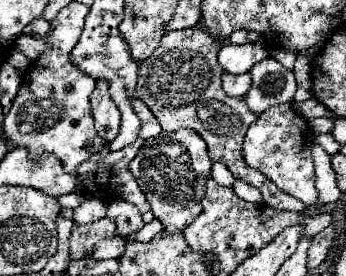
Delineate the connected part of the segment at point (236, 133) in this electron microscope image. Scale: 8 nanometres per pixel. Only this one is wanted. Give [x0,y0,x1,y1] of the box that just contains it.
[135,28,305,212]

